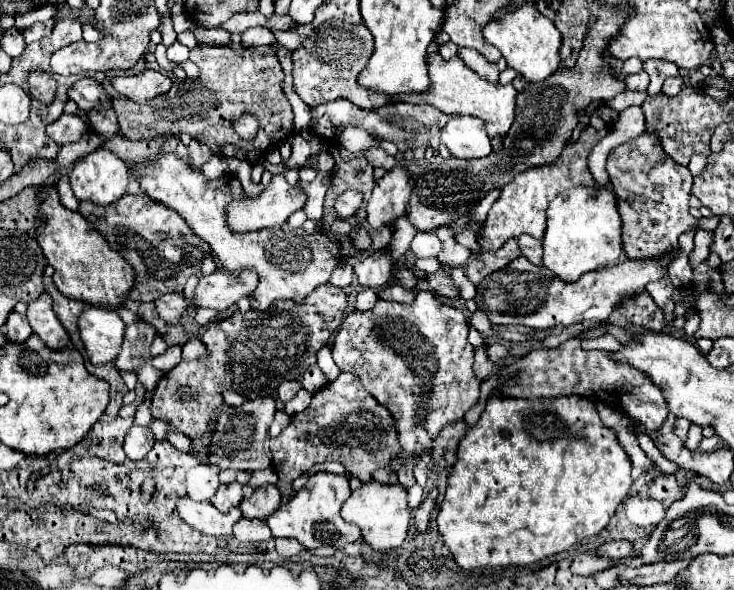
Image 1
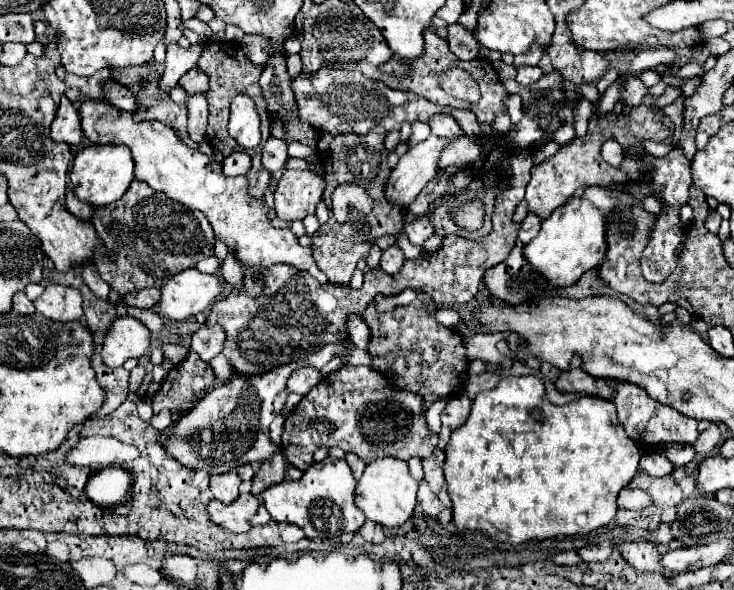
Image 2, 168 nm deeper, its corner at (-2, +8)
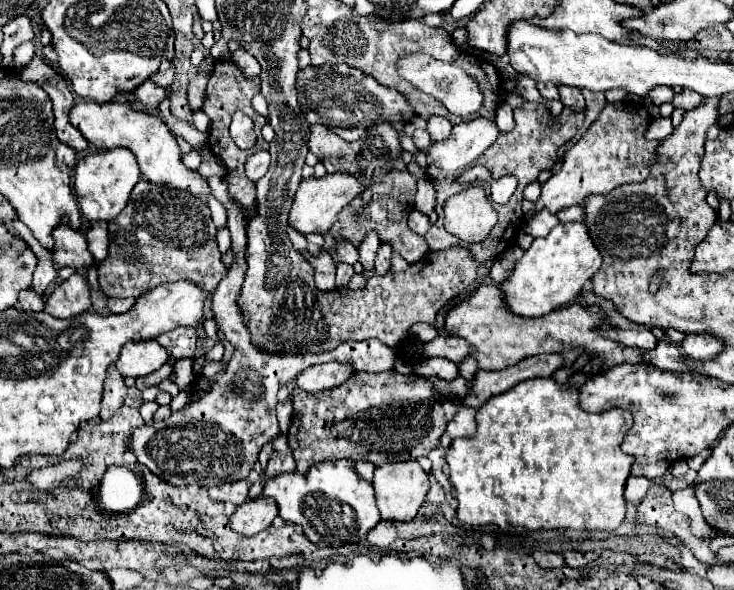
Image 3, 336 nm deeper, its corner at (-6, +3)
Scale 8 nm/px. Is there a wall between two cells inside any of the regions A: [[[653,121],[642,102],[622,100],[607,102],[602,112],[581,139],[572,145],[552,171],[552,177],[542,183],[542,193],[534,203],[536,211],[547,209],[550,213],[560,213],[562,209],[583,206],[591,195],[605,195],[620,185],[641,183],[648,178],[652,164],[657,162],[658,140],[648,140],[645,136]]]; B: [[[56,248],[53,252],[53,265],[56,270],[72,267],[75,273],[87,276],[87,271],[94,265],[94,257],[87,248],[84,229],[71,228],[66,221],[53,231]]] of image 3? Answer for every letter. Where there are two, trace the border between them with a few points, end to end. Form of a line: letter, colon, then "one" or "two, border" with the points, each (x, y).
A: one
B: one

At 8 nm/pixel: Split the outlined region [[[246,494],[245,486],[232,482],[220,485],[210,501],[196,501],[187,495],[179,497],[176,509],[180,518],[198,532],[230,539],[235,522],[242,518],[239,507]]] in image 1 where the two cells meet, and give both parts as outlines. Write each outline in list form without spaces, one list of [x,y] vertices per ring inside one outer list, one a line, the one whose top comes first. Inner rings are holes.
[[[232,482],[225,485],[220,485],[214,497],[209,502],[222,514],[227,514],[233,508],[240,507],[240,504],[245,498],[247,490],[245,486],[239,482]]]
[[[187,495],[178,498],[176,509],[180,518],[191,528],[220,539],[223,539],[222,536],[230,539],[235,522],[242,518],[239,507],[222,514],[211,502],[196,501]]]

